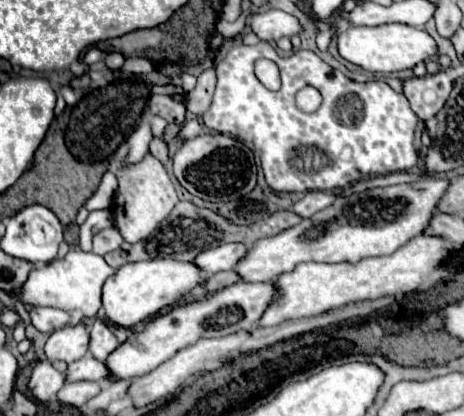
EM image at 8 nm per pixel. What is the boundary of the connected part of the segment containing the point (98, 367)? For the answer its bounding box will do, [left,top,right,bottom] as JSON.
[67,354,109,382]

